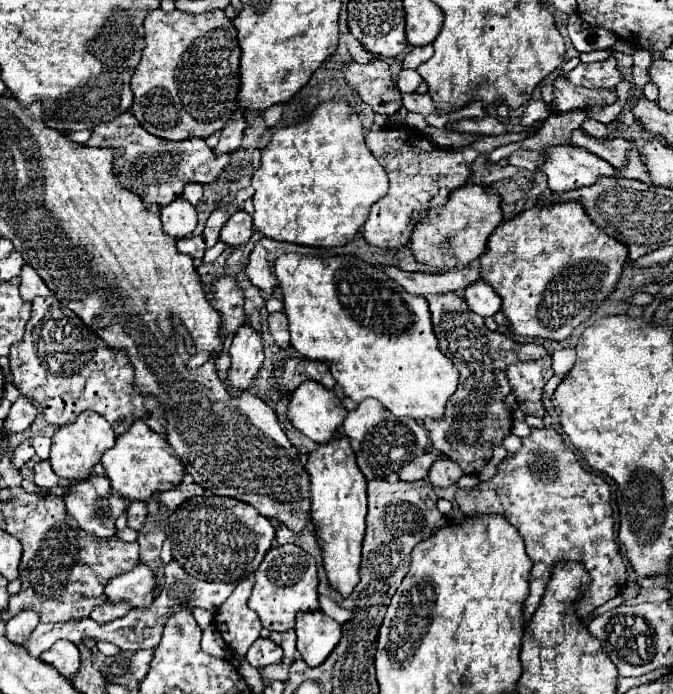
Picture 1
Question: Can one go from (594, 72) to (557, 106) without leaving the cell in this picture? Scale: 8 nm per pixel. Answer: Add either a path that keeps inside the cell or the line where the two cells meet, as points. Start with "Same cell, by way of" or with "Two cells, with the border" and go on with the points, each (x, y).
Two cells, with the border (557, 75), (562, 76), (567, 82), (573, 83), (574, 85), (579, 85), (580, 87), (587, 87), (595, 90), (615, 88)

